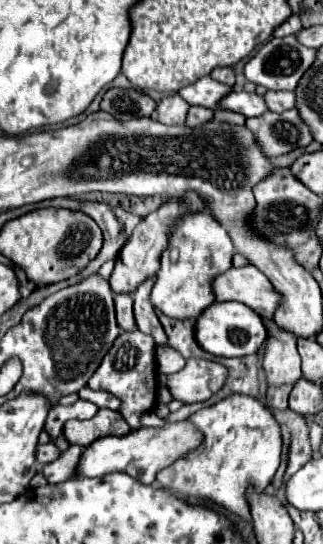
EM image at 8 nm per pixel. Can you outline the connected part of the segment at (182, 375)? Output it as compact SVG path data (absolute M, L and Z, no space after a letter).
M186 359L184 369L174 375L168 375L166 387L172 399L182 403L196 403L210 399L228 377L228 369L224 365L206 361L206 359Z

